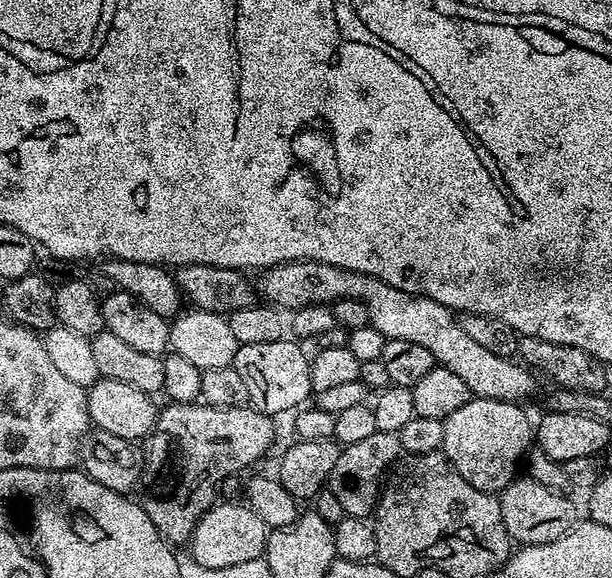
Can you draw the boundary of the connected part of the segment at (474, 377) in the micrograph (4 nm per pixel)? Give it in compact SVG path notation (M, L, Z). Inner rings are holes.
M279 263L276 267L266 268L262 275L262 298L264 295L268 304L291 313L318 303L330 305L342 299L361 301L367 322L373 329L377 329L377 333L389 341L412 343L429 349L436 364L453 372L476 399L522 404L523 399L529 398L535 391L536 376L522 362L514 358L497 357L497 353L489 353L489 349L477 345L477 341L472 341L465 329L459 327L459 320L450 309L429 297L405 293L375 277L324 263Z

